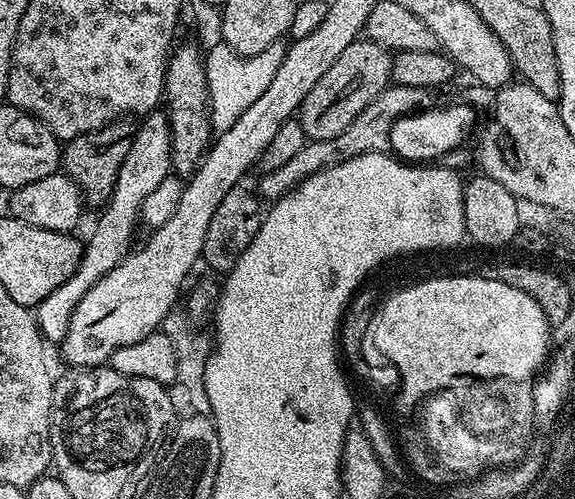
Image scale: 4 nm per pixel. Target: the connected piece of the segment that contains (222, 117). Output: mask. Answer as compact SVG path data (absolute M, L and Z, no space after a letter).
M282 43L270 44L259 54L252 56L238 56L232 48L218 46L205 56L205 67L207 69L207 102L211 110L211 127L222 130L233 126L261 94L265 94L265 86L273 82L273 74L277 74L277 66L281 66L283 53L285 51Z

